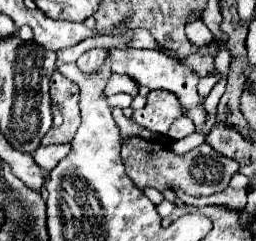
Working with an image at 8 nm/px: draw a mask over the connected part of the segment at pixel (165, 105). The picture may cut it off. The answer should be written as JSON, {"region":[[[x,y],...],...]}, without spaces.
{"region":[[[151,91],[147,105],[141,111],[133,111],[131,119],[157,135],[167,135],[171,123],[181,117],[179,99],[167,91]]]}

